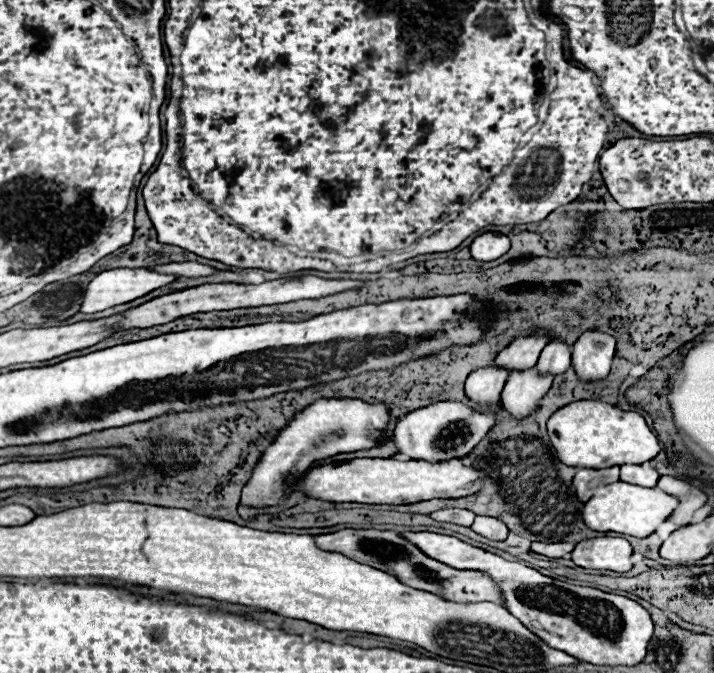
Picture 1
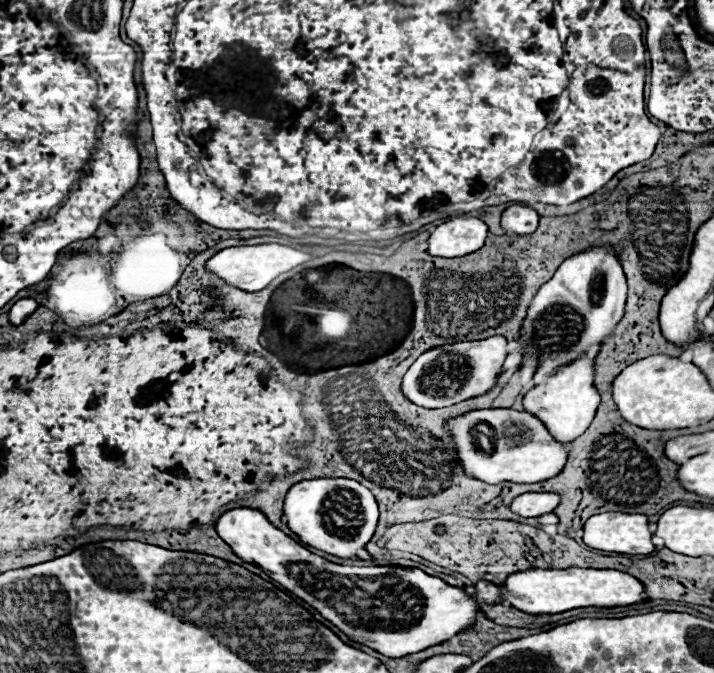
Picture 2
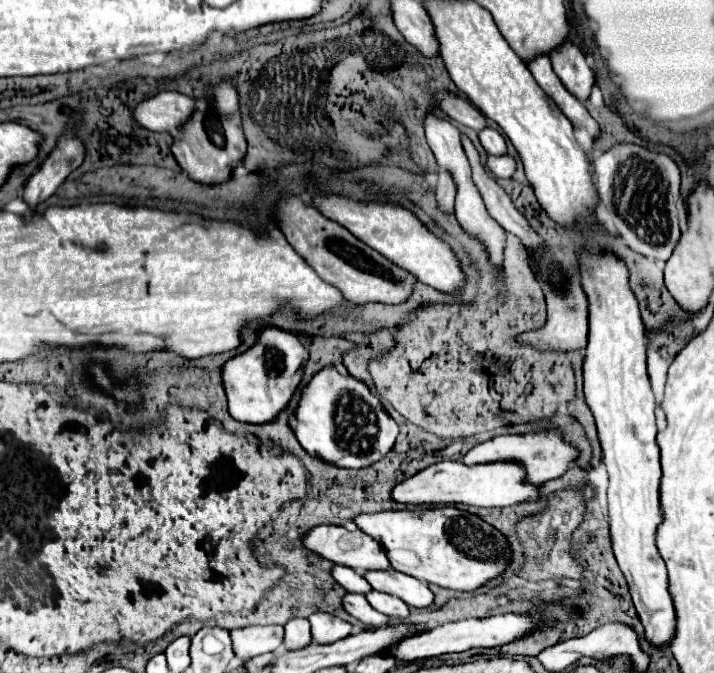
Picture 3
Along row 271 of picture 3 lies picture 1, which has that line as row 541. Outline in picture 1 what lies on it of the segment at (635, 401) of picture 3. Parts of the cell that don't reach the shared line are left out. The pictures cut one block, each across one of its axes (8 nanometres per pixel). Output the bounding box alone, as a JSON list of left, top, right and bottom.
[572,538,632,572]

